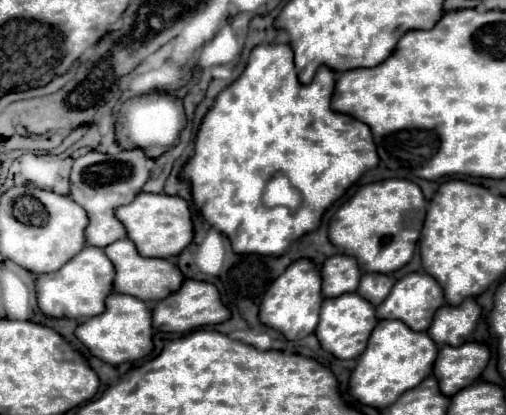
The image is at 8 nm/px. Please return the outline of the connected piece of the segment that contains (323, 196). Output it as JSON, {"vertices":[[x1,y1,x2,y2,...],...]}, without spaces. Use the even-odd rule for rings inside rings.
{"vertices":[[288,44,256,46,242,76,220,92,214,106,204,116,196,136,194,156,184,166,182,176,188,178,192,186,194,204,204,204,200,208,204,220,230,238,234,252,280,256,290,242,316,230,322,214,342,198,364,172,380,164,370,126,330,108,334,84,336,80,330,68,316,72,316,78,310,84,300,84,294,66,294,52],[278,172,284,172,290,184,300,192,300,206,296,212,286,206,268,208,262,202,266,182]]}

